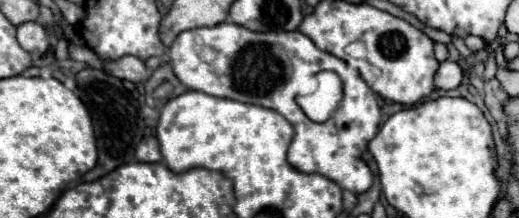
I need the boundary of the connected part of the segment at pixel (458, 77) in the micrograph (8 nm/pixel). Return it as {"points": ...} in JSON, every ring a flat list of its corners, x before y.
{"points":[[442,61,440,69,434,75,434,83,438,89,456,89,462,83,462,69,454,61]]}

